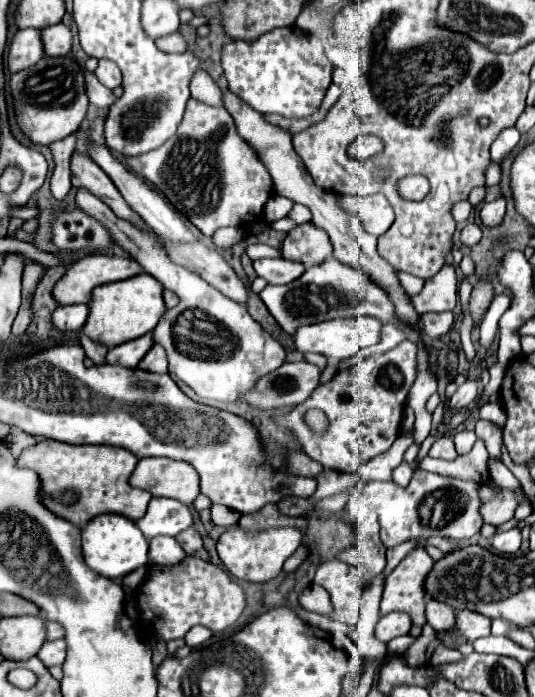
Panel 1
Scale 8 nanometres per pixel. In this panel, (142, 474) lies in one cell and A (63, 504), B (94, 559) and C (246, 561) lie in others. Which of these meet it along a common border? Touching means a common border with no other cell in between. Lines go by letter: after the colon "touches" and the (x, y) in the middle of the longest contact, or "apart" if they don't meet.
A: touches (135, 486)
B: apart
C: apart

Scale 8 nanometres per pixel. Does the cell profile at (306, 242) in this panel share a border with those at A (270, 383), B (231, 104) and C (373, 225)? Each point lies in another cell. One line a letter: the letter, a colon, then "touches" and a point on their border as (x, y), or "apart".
A: apart
B: touches (326, 234)
C: apart

